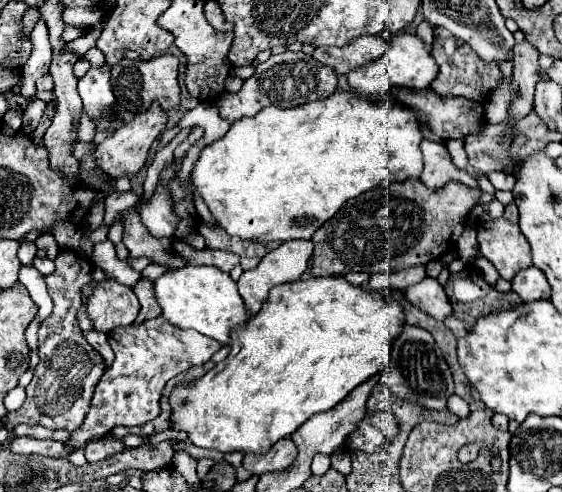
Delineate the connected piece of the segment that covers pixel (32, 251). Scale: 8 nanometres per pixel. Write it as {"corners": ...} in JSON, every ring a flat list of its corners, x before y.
{"corners":[[24,243,20,245,20,251,18,251,18,259,24,263,24,265,32,265,32,259,36,257,36,245,34,243]]}

